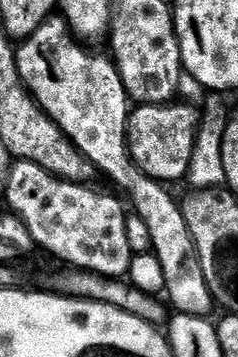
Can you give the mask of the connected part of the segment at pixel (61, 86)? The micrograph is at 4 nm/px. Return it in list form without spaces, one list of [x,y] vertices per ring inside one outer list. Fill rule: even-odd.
[[[47,17],[31,34],[25,35],[17,47],[18,67],[24,84],[30,89],[37,102],[42,105],[42,111],[53,120],[64,133],[73,140],[76,148],[82,153],[91,167],[99,166],[112,181],[118,186],[134,186],[138,182],[138,190],[130,194],[129,205],[133,213],[148,224],[148,236],[150,237],[150,249],[160,260],[160,268],[164,271],[164,294],[170,297],[169,305],[179,314],[192,314],[205,318],[213,315],[216,310],[215,299],[204,280],[204,268],[200,268],[198,253],[192,240],[192,232],[188,232],[188,224],[184,220],[184,212],[179,199],[169,194],[167,187],[155,178],[149,178],[147,174],[140,173],[138,165],[130,157],[130,143],[128,141],[128,123],[132,102],[129,102],[126,85],[118,75],[118,67],[109,57],[102,54],[93,54],[85,50],[77,42],[75,31],[71,23],[65,17]]]

